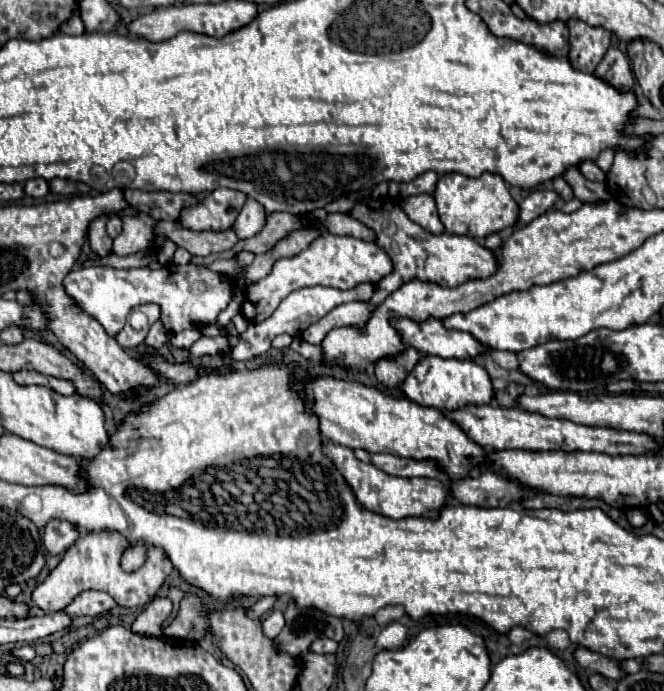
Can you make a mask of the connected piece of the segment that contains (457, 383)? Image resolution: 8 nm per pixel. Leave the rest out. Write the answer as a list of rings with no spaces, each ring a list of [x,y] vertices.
[[[424,357],[408,379],[402,383],[406,397],[418,405],[434,407],[440,411],[456,411],[466,405],[490,405],[494,399],[494,389],[484,367],[476,365],[470,359],[442,359],[442,357]]]

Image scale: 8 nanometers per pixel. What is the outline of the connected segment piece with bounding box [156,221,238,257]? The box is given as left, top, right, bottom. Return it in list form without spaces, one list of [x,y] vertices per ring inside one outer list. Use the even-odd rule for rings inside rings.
[[[160,221],[156,225],[156,231],[164,231],[164,235],[168,235],[168,239],[172,239],[178,247],[184,247],[186,251],[190,251],[192,255],[210,255],[210,253],[224,253],[228,249],[232,249],[238,241],[234,231],[184,231],[182,227],[176,227],[170,221]]]

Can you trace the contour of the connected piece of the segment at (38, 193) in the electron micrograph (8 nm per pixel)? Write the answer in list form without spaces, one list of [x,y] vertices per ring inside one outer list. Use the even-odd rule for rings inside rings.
[[[30,179],[24,183],[24,193],[30,197],[44,197],[48,193],[48,181],[46,179]]]

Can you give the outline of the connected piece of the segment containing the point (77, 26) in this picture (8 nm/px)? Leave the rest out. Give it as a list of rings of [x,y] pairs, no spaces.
[[[74,15],[68,23],[64,23],[64,27],[60,27],[60,33],[66,33],[66,35],[82,35],[84,33],[84,25],[82,25],[80,17]]]

